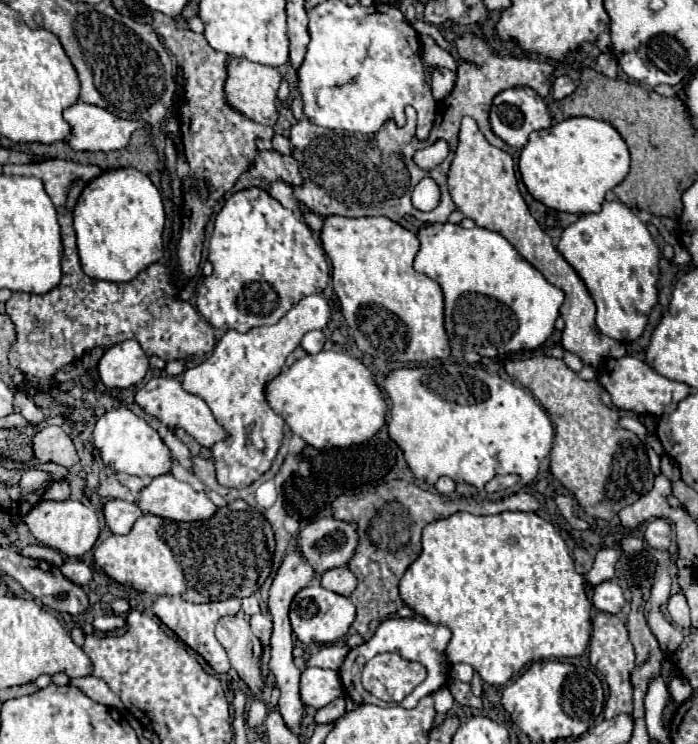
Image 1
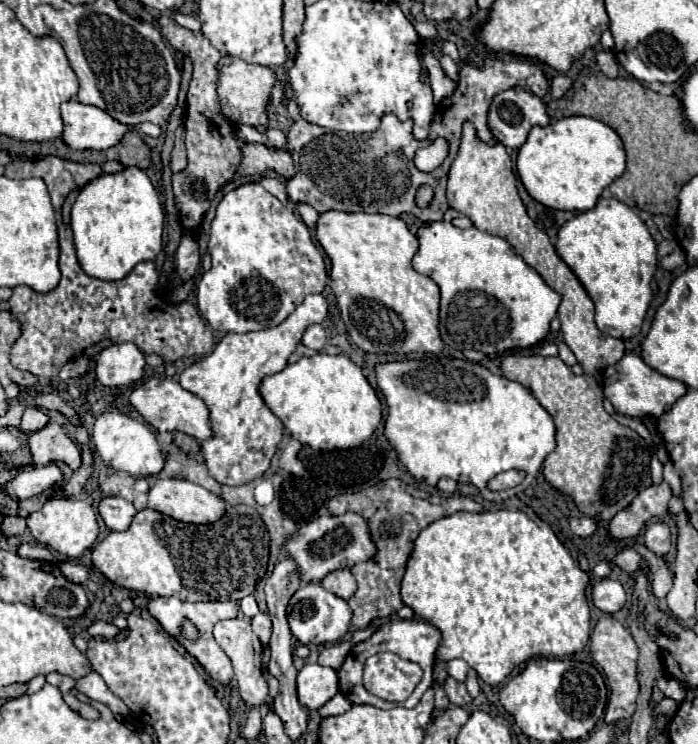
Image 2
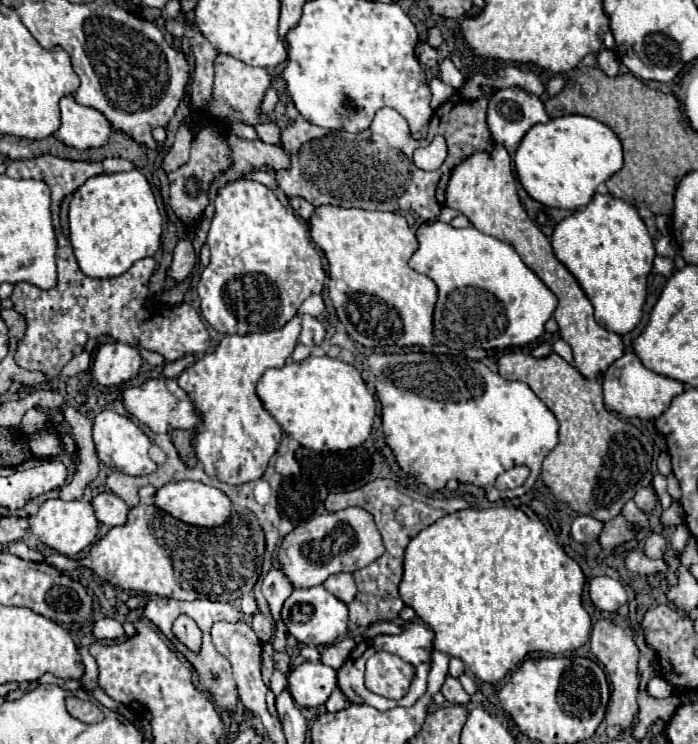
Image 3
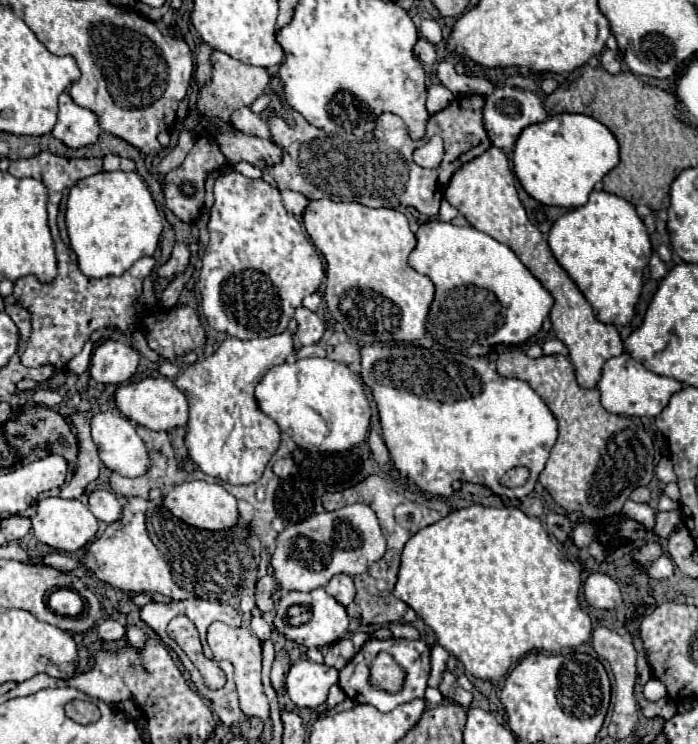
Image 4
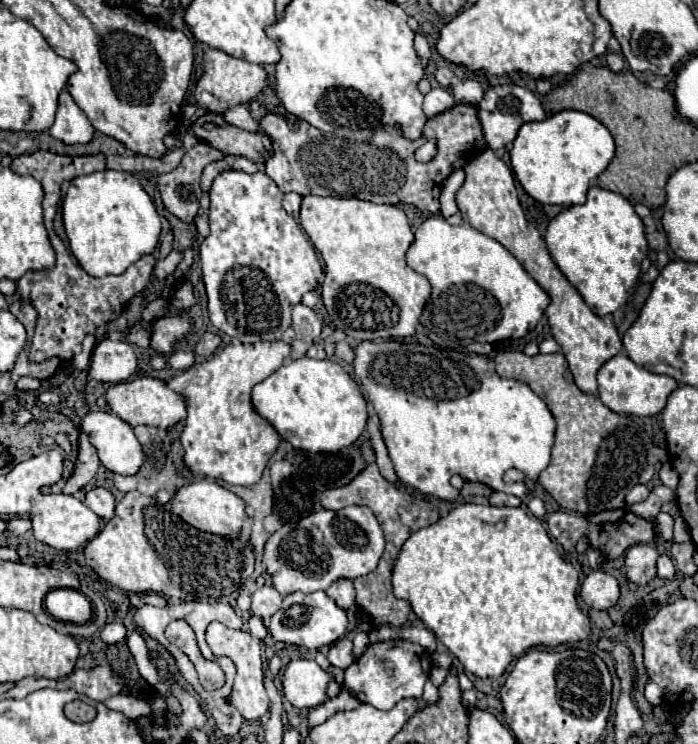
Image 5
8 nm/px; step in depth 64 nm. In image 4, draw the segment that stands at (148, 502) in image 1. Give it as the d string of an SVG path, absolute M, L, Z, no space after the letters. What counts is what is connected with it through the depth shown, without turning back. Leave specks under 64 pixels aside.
M202 480L194 482L182 482L174 486L170 492L162 496L162 504L180 520L186 524L192 524L194 528L204 528L204 530L224 530L236 524L238 520L238 510L236 510L236 498L228 494L220 484L208 484Z

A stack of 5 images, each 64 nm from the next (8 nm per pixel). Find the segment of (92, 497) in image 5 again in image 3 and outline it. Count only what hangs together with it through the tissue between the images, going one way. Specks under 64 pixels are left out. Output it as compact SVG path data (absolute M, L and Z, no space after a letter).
M102 492L102 494L94 496L92 508L96 512L96 518L110 528L124 526L128 520L128 512L130 512L130 506L112 492Z

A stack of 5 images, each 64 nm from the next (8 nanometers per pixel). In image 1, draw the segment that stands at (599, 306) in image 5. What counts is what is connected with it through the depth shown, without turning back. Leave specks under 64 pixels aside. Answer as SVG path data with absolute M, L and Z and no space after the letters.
M604 202L598 214L584 214L578 222L570 224L558 242L558 252L566 258L566 262L578 272L578 276L586 282L594 302L596 302L596 326L602 334L618 340L618 342L634 342L642 336L648 314L658 302L658 278L660 278L660 250L652 240L644 222L638 220L636 214L622 202Z

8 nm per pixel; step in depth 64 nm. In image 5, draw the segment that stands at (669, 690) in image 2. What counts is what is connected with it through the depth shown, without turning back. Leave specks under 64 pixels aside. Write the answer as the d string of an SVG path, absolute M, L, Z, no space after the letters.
M648 682L646 684L646 690L644 690L644 696L646 696L646 700L650 702L650 704L662 704L662 700L664 700L664 692L662 692L662 688L658 686L658 684L654 684L654 682Z

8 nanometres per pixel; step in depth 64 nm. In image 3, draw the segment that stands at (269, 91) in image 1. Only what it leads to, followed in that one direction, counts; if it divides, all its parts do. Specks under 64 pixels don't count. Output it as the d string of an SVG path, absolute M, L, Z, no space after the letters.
M218 54L214 66L216 66L214 92L212 92L214 98L206 110L226 124L232 124L232 122L242 122L242 124L250 124L250 126L260 124L260 104L270 86L268 70L248 66L228 54Z

